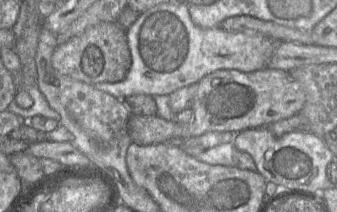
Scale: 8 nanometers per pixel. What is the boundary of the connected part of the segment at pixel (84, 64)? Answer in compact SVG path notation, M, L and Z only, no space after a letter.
M117 22L94 25L66 43L58 45L52 54L52 66L60 74L89 85L119 82L131 66L126 29L121 28Z

